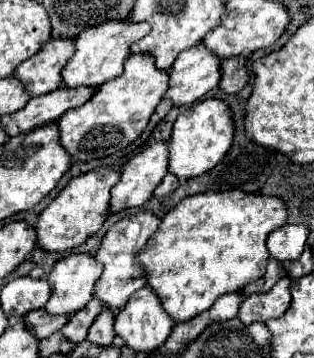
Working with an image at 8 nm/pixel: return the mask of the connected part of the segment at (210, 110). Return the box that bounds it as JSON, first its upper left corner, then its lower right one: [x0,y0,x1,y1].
[168,99,234,181]

